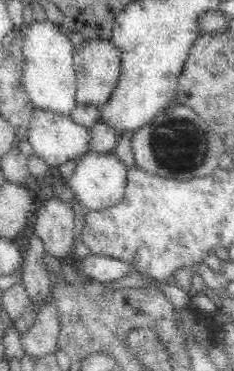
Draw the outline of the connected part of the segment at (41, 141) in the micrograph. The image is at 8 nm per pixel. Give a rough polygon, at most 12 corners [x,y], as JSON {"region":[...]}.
{"region":[[35,107],[26,140],[32,154],[59,167],[86,152],[88,128]]}

